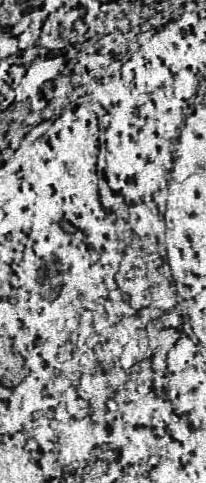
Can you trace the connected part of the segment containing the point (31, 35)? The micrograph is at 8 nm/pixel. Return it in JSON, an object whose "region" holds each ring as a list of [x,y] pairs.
{"region":[[[28,28],[26,32],[22,32],[18,38],[16,38],[16,44],[18,44],[18,50],[20,52],[24,52],[26,48],[30,48],[30,46],[34,46],[36,42],[38,42],[38,38],[40,38],[40,32],[36,30],[36,28]]]}

